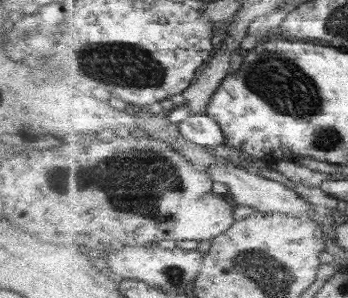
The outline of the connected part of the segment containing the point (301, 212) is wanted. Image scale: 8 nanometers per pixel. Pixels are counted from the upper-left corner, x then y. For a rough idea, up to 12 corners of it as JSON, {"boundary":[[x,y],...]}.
{"boundary":[[236,164],[208,173],[227,196],[265,214],[312,221],[314,204]]}

